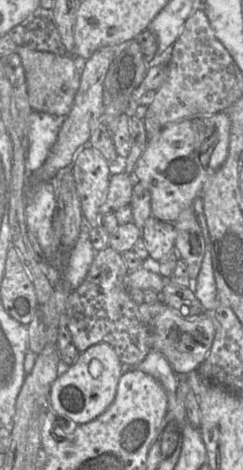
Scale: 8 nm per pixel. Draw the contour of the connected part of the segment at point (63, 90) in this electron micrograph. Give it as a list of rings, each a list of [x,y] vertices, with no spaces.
[[[27,45],[17,48],[25,69],[29,103],[33,111],[45,112],[58,118],[65,118],[71,111],[75,95],[80,86],[80,63],[73,55],[56,55],[38,51]]]

